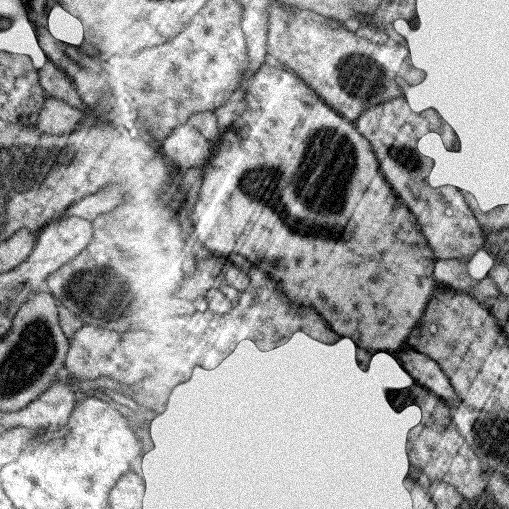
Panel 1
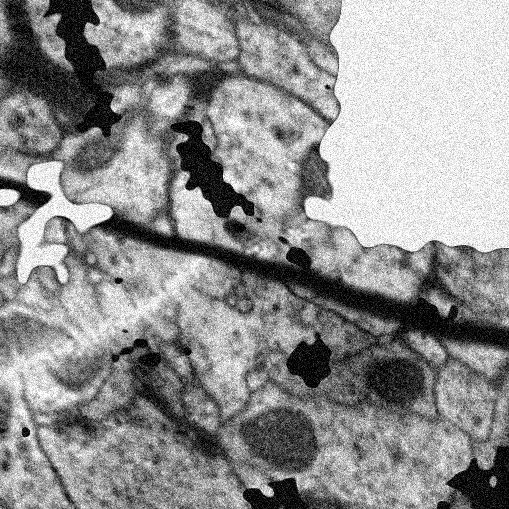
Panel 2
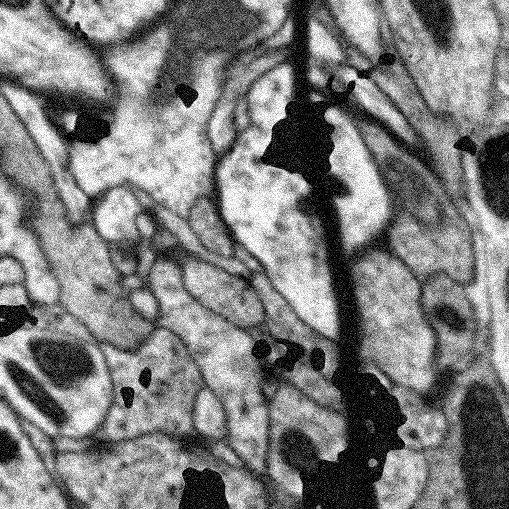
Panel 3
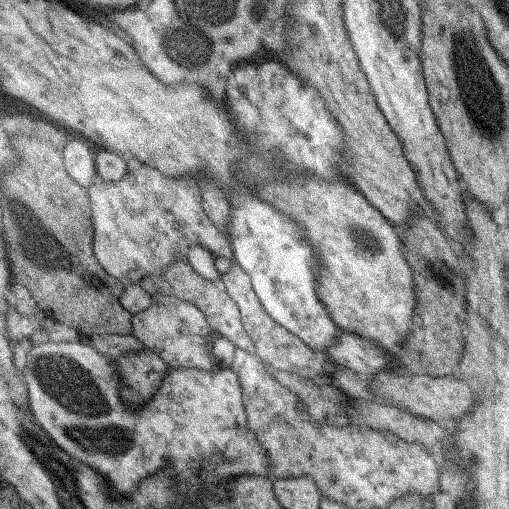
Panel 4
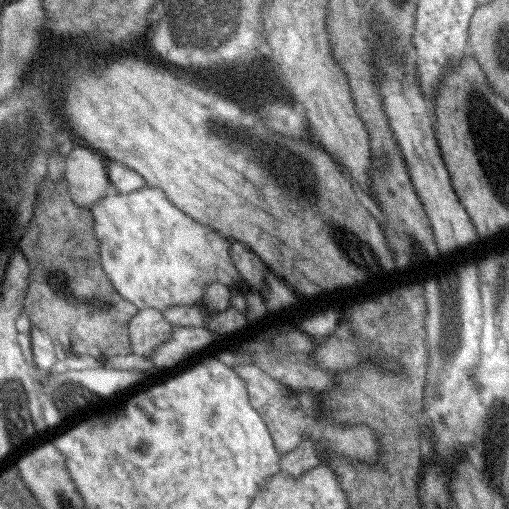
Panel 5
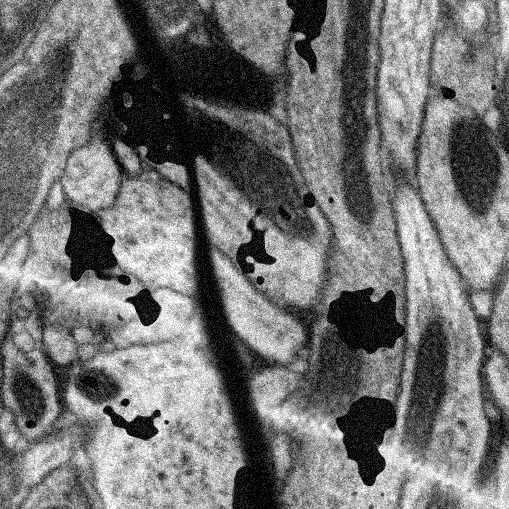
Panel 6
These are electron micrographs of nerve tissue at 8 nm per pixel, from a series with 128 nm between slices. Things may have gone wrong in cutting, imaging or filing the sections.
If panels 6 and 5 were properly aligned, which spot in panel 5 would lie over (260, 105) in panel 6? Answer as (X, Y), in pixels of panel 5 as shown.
(296, 115)

